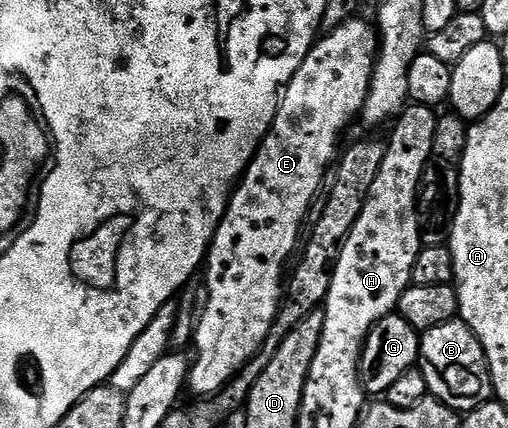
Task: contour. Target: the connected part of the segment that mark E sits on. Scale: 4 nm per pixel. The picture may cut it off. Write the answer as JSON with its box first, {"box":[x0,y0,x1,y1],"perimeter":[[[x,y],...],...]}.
{"box":[187,19,380,398],"perimeter":[[[360,19],[347,20],[342,26],[325,31],[313,43],[302,66],[298,66],[294,78],[284,89],[274,122],[264,135],[260,149],[240,177],[232,199],[228,201],[228,208],[214,234],[206,257],[206,267],[203,269],[204,309],[201,310],[200,321],[196,324],[196,360],[194,356],[187,382],[187,387],[193,388],[197,397],[207,398],[229,384],[260,353],[261,346],[270,334],[276,311],[280,309],[282,281],[285,279],[286,269],[305,231],[304,219],[307,218],[316,195],[318,200],[325,187],[326,177],[341,147],[340,135],[343,134],[344,127],[351,122],[352,116],[353,120],[359,117],[366,102],[366,94],[370,90],[370,78],[380,50],[380,37],[371,19]]]}

